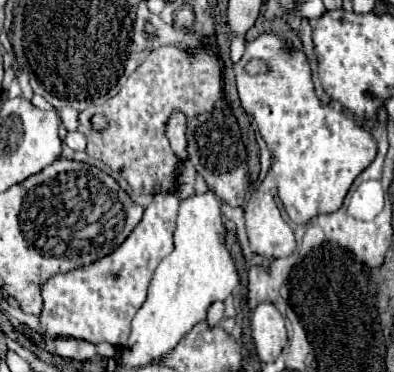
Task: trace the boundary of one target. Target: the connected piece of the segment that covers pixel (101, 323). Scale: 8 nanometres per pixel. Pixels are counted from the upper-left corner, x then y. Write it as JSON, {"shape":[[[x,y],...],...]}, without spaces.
{"shape":[[[155,194],[143,220],[113,254],[45,280],[41,286],[43,310],[39,314],[45,338],[79,338],[91,344],[109,342],[123,346],[131,334],[131,320],[147,298],[147,288],[157,264],[173,250],[177,210],[179,198],[175,194]]]}

